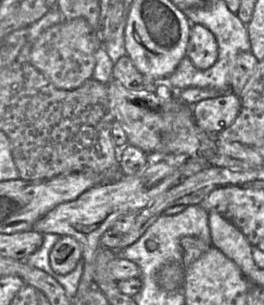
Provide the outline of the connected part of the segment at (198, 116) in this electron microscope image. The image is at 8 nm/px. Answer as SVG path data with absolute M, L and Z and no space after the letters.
M227 92L203 99L192 105L196 124L208 133L217 133L230 126L241 109L240 96Z

